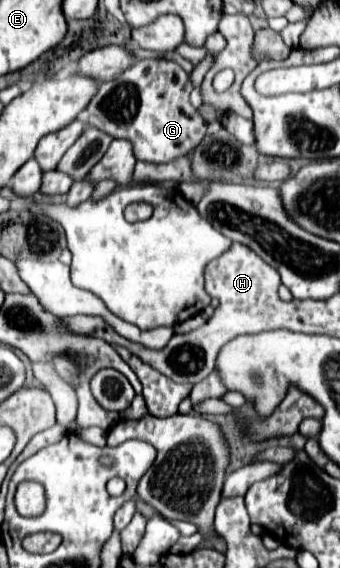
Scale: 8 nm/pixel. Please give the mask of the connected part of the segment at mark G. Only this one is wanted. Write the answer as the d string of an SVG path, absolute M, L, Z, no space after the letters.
M145 58L135 66L129 66L115 80L99 86L87 106L87 124L103 130L111 138L131 142L137 160L165 164L187 154L207 132L205 120L189 102L191 90L189 74L179 64Z

